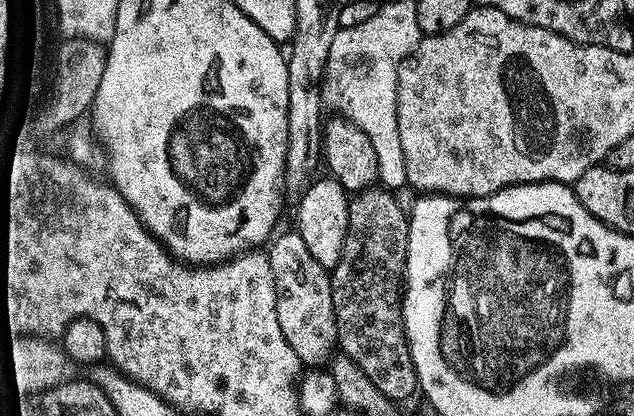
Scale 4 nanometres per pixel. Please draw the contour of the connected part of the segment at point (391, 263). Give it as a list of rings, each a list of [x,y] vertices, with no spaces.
[[[374,186],[356,193],[349,206],[349,231],[361,236],[361,249],[353,264],[349,293],[337,310],[339,348],[371,378],[383,395],[409,396],[418,391],[417,371],[406,336],[403,285],[409,245],[409,216],[394,193]]]

